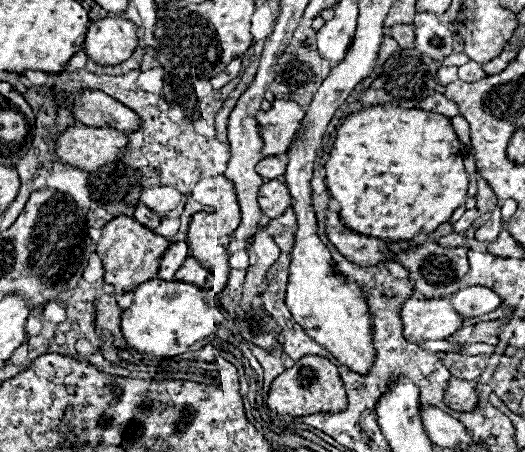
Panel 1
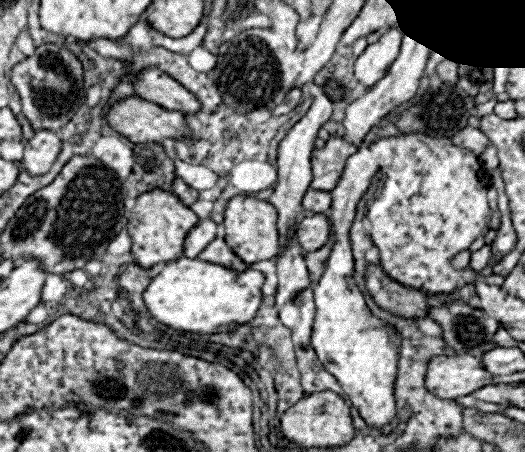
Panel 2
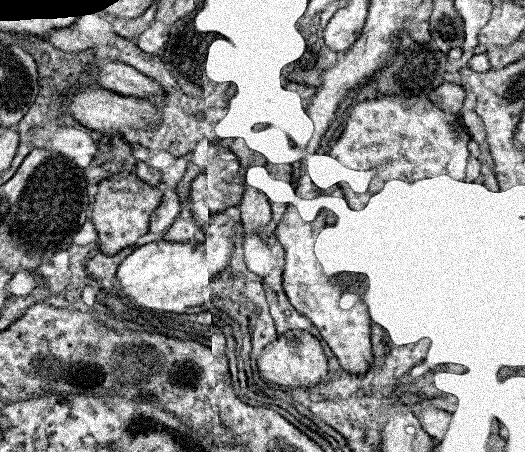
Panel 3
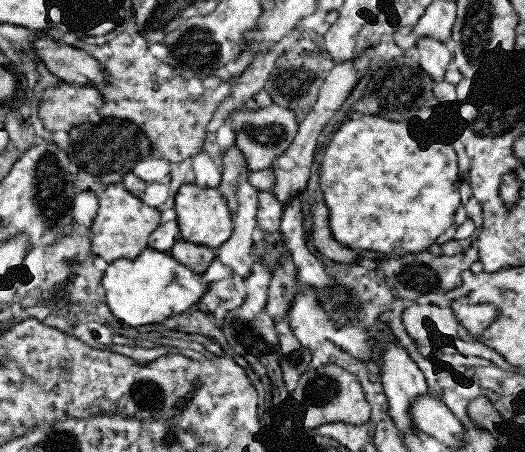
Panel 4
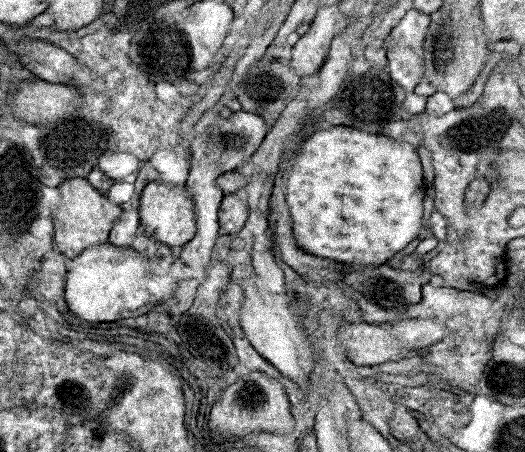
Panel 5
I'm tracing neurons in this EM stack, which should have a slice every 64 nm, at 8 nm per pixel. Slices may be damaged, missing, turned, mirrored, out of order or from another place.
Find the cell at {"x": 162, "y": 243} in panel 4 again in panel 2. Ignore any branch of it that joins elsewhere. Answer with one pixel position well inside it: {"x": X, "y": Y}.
{"x": 206, "y": 231}

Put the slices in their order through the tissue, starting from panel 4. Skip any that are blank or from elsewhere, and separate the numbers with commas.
4, 5, 1, 2, 3

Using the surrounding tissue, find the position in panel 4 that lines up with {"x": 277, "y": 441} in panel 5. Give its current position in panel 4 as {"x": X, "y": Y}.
{"x": 352, "y": 427}

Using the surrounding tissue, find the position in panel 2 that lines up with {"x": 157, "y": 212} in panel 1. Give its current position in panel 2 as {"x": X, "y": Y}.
{"x": 193, "y": 192}

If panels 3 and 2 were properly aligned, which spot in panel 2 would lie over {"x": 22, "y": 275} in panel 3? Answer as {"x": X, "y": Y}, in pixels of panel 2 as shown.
{"x": 53, "y": 282}

